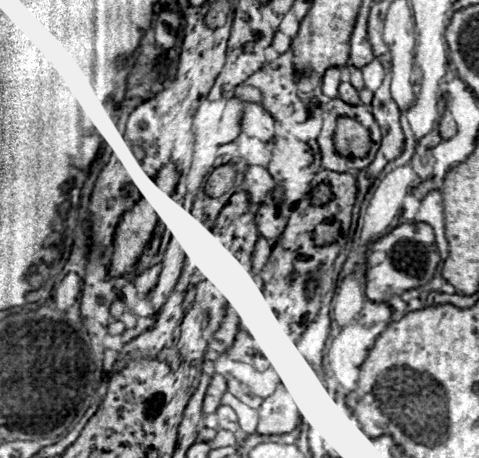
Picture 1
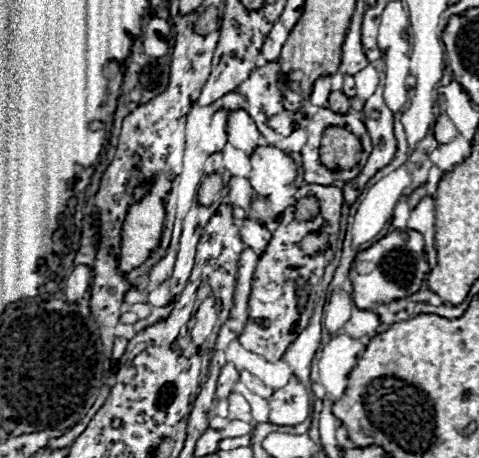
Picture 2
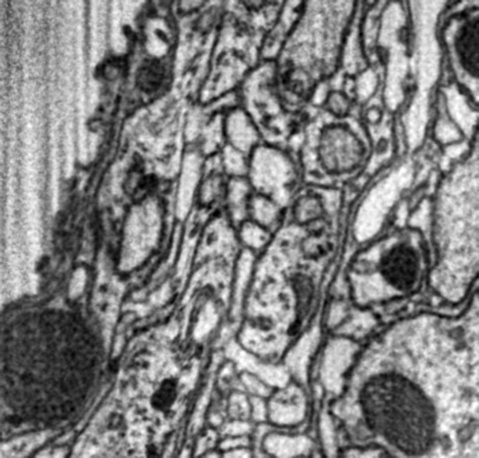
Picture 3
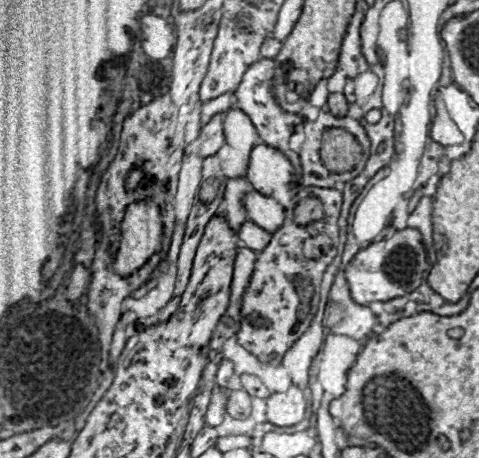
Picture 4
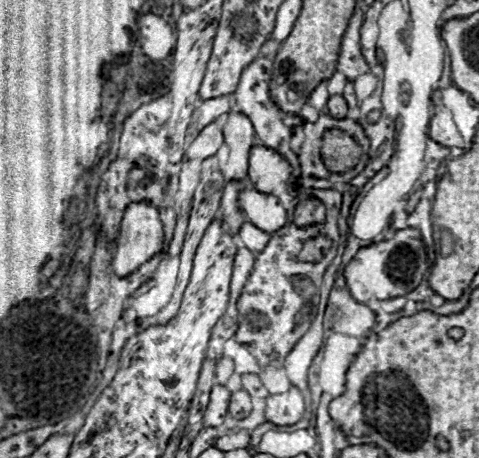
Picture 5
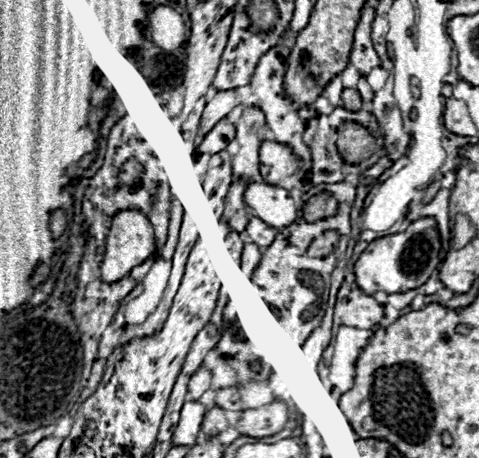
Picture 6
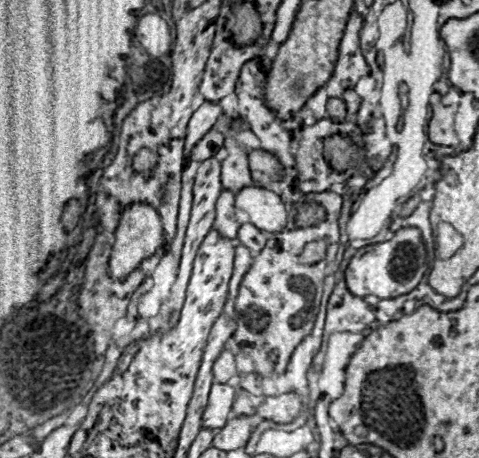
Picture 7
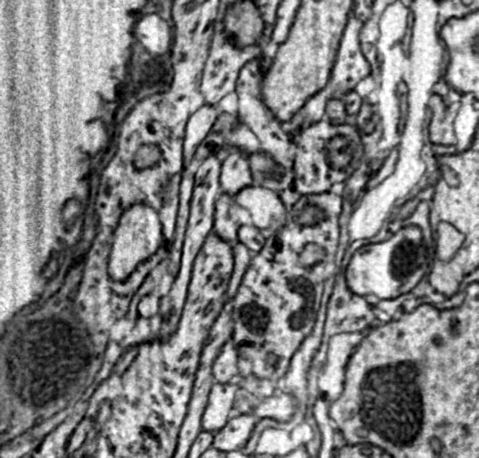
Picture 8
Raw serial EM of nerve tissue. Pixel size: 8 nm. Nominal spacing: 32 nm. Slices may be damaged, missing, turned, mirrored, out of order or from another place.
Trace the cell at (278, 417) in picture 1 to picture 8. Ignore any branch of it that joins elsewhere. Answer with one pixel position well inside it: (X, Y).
(282, 407)

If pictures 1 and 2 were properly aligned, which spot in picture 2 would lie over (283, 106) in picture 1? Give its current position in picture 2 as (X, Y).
(269, 117)

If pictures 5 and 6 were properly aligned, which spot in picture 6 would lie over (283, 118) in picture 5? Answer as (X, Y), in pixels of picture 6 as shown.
(298, 109)

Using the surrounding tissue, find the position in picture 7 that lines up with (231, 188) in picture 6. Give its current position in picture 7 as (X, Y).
(222, 193)

